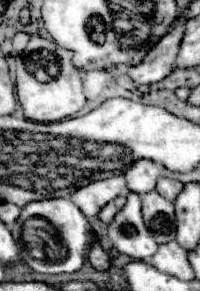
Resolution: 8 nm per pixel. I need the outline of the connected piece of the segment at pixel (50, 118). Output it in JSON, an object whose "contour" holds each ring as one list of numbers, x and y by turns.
{"contour":[[31,34,29,42,27,42,27,48,21,52,21,56,41,56,41,50,49,50,53,52,53,56,57,56,57,60,61,62,61,68,59,68,59,74,55,78,51,78,49,82,39,82,25,66,25,62,19,58,17,60,17,94,19,94,19,102,21,102,21,108,25,112,25,118,33,120,33,122,59,122,63,118,69,118,71,114,79,112,85,104,85,94,83,94,83,80,81,80,81,74,83,70,79,70,75,64,73,64,73,52,67,50,67,48,61,48,57,46,53,40,47,40,39,34]]}

